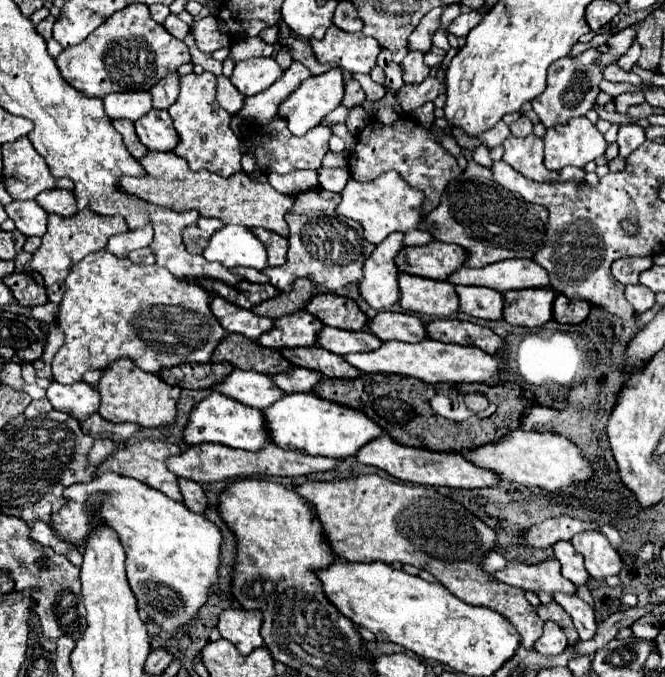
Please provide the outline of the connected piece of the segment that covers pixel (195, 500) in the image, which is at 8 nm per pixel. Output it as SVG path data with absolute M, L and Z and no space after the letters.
M178 478L178 486L180 486L180 492L182 492L184 506L190 512L202 514L206 510L206 496L204 496L200 484L196 484L192 480L186 480L186 478Z

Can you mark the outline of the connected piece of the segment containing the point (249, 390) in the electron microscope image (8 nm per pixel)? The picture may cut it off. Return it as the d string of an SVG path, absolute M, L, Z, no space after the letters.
M234 370L222 384L216 384L214 392L226 394L232 400L238 400L250 408L268 408L278 398L282 398L282 390L274 386L270 376L246 370Z

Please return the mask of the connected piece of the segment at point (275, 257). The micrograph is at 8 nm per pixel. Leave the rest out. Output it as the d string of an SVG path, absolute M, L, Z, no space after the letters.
M252 228L254 234L258 234L258 240L266 246L266 252L268 252L268 264L270 266L280 266L286 262L286 250L288 250L288 240L270 232L270 230L264 230L264 228Z

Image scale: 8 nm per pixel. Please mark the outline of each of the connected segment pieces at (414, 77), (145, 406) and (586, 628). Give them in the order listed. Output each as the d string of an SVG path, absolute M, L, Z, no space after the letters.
M410 52L404 62L404 84L420 84L424 78L428 78L430 68L424 64L424 54L422 52Z
M122 358L102 370L102 380L98 380L100 408L98 414L110 422L134 422L138 426L162 426L172 424L176 418L176 402L180 396L180 388L168 386L156 374L144 372L136 368L130 360Z
M556 592L554 602L558 602L574 620L574 626L580 634L580 640L590 640L596 634L596 620L594 620L594 610L582 602L576 594L574 596L566 596L564 592Z

